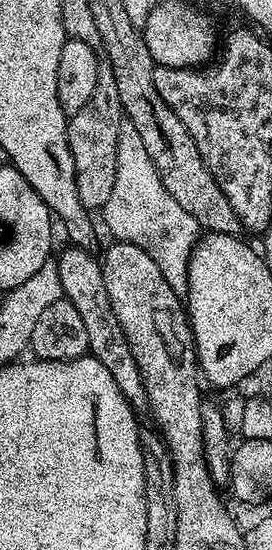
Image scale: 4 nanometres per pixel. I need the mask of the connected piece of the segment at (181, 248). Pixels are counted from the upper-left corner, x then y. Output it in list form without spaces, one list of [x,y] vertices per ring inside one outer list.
[[[127,121],[121,125],[115,185],[111,189],[111,197],[107,197],[103,214],[114,240],[139,245],[139,249],[159,265],[159,273],[167,277],[167,285],[171,285],[178,296],[188,292],[189,258],[197,245],[199,228],[191,213],[186,213],[179,206],[179,201],[163,189],[163,181],[159,181],[159,173],[155,173],[151,157],[147,157],[147,148],[139,132]]]

